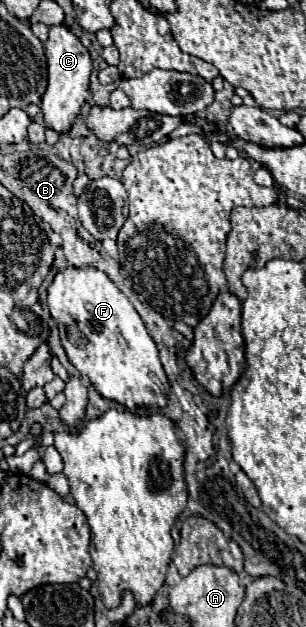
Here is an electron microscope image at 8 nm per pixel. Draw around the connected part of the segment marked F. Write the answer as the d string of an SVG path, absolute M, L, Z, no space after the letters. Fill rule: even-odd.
M67 266L47 288L47 306L59 326L59 338L69 362L89 376L95 390L123 406L165 406L169 380L159 360L157 346L129 298L113 280L93 266Z

